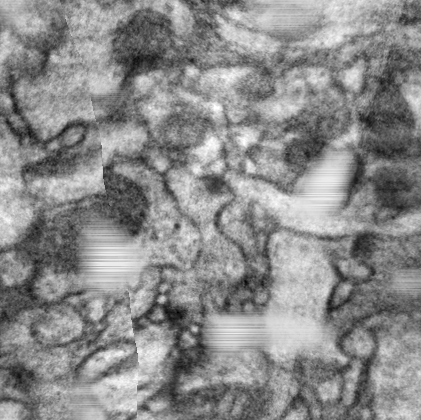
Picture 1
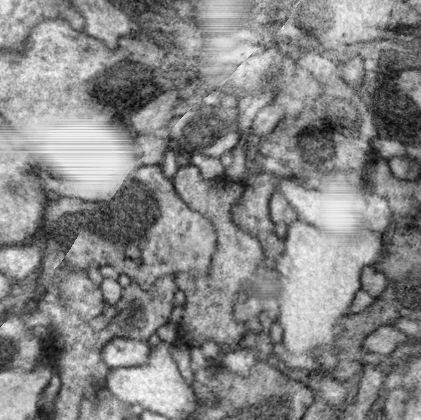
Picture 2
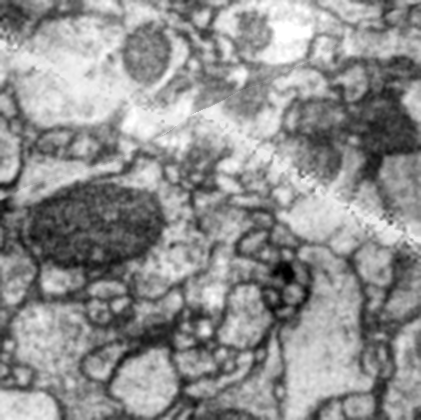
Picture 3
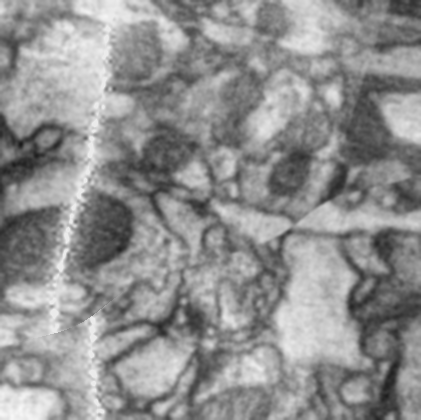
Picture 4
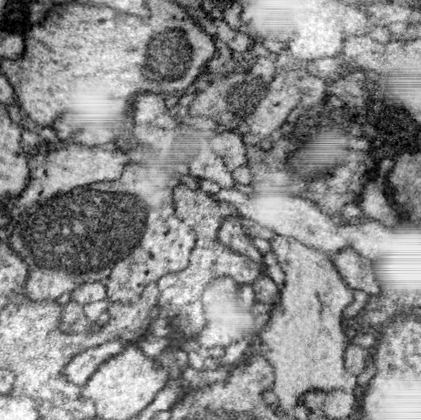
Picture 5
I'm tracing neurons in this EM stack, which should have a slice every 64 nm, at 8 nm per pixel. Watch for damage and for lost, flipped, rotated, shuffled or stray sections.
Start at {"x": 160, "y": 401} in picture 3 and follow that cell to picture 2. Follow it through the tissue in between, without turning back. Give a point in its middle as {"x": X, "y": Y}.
{"x": 161, "y": 389}

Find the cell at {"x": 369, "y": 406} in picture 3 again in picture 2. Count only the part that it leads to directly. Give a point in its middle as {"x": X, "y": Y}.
{"x": 333, "y": 392}

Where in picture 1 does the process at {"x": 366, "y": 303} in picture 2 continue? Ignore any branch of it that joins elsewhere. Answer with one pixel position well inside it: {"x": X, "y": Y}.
{"x": 343, "y": 291}

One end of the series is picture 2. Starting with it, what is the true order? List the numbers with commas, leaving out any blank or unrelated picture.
2, 1, 4, 5, 3

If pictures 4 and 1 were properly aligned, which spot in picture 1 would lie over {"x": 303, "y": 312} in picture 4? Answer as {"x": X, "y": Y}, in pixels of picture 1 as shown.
{"x": 289, "y": 315}

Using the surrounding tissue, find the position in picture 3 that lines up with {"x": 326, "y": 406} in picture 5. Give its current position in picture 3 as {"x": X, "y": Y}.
{"x": 343, "y": 407}

